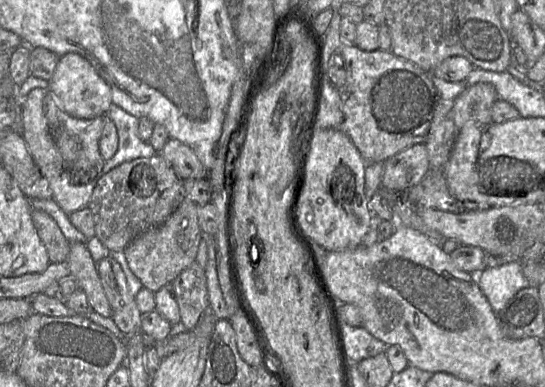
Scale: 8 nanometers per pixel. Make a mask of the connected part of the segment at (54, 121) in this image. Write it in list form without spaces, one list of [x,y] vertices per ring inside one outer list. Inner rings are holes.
[[[47,93],[44,97],[43,109],[51,136],[62,156],[72,183],[84,185],[94,181],[103,169],[105,162],[99,150],[99,140],[107,116],[99,116],[92,119],[72,117],[59,107],[56,98],[51,93]]]

